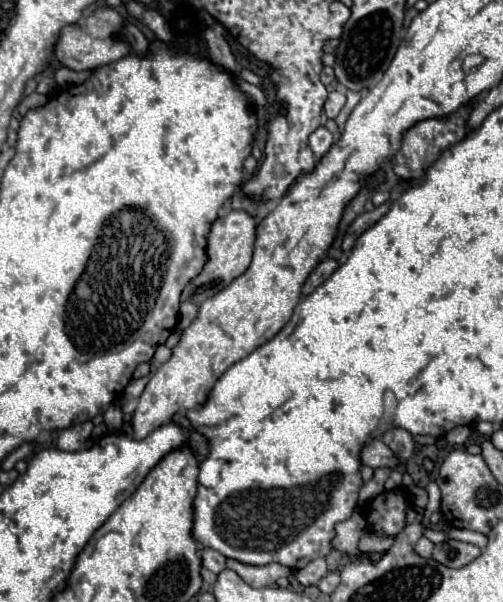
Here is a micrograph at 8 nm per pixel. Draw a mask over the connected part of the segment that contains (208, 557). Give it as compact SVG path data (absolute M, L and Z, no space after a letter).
M203 549L203 567L209 569L211 573L219 575L225 569L225 557L219 551L213 549Z

